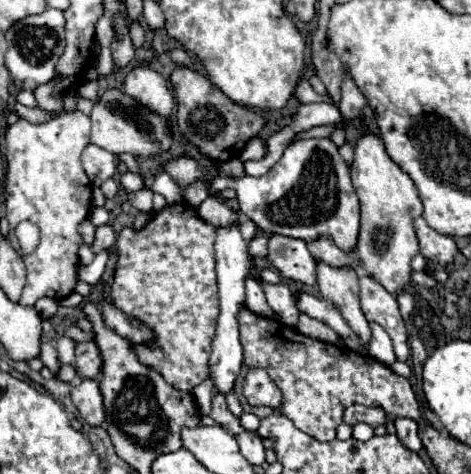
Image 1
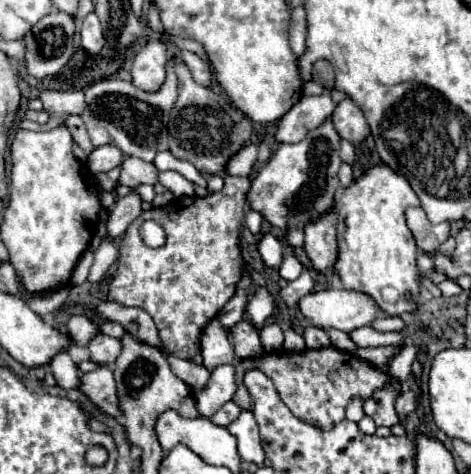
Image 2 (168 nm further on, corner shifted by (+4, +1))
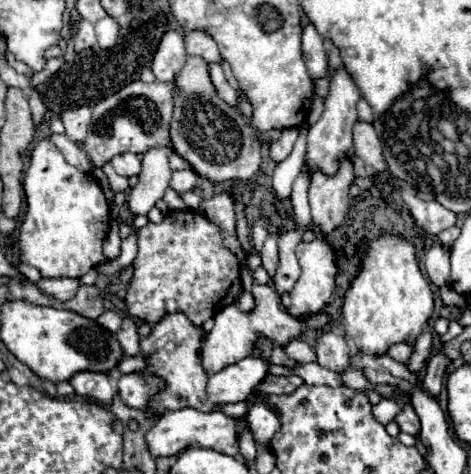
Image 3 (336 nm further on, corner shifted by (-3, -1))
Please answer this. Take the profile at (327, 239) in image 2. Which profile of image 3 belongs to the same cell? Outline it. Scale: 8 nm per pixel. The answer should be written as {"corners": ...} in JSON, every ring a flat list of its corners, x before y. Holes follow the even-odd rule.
{"corners":[[351,152,339,162,339,170,333,176,315,170,309,184,309,206,315,228,321,234,333,232,349,210,349,188,355,180]]}

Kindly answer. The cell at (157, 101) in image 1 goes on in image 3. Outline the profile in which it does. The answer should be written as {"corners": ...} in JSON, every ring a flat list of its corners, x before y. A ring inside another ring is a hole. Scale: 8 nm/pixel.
{"corners":[[167,30,151,64,151,70,159,82,171,82,175,74,185,66,185,34,179,30]]}

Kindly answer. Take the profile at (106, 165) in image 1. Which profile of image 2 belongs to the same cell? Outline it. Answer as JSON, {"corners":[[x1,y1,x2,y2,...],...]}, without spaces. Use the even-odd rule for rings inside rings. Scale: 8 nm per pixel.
{"corners":[[96,146,86,160,86,166,92,174,100,174,100,172,108,172,116,166,120,166,124,160,124,154,116,148,116,146]]}

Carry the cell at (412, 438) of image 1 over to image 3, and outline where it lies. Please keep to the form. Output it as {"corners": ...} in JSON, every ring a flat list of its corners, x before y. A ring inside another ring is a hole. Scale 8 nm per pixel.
{"corners":[[435,352,429,360,427,360,427,368,425,368,425,376,423,376,423,388,437,396,441,392,441,386,443,386,443,376,445,376,445,370,447,366,451,364,453,360,447,358,445,354,441,352]]}

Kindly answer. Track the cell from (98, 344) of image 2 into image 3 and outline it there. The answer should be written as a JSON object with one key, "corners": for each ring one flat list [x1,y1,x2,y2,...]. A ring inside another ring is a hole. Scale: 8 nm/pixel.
{"corners":[[127,316,127,318,123,320,117,336,119,336,119,344,121,344,123,352,125,352,125,356,137,356,137,354,141,352,141,348,139,348,141,336,139,336,139,332,137,332,137,322,135,322,135,318]]}

